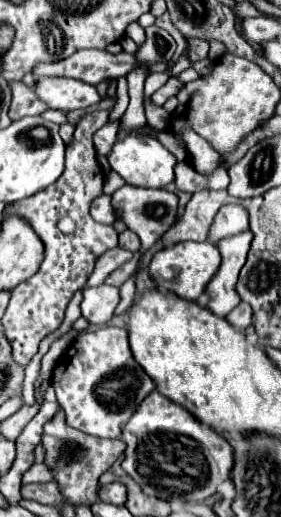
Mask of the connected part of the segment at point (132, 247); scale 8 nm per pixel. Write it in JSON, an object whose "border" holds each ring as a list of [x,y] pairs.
{"border":[[[126,229],[126,231],[122,231],[120,233],[120,247],[124,247],[124,249],[128,249],[128,251],[138,251],[140,249],[140,239],[136,237],[136,233],[132,233],[130,229]]]}

